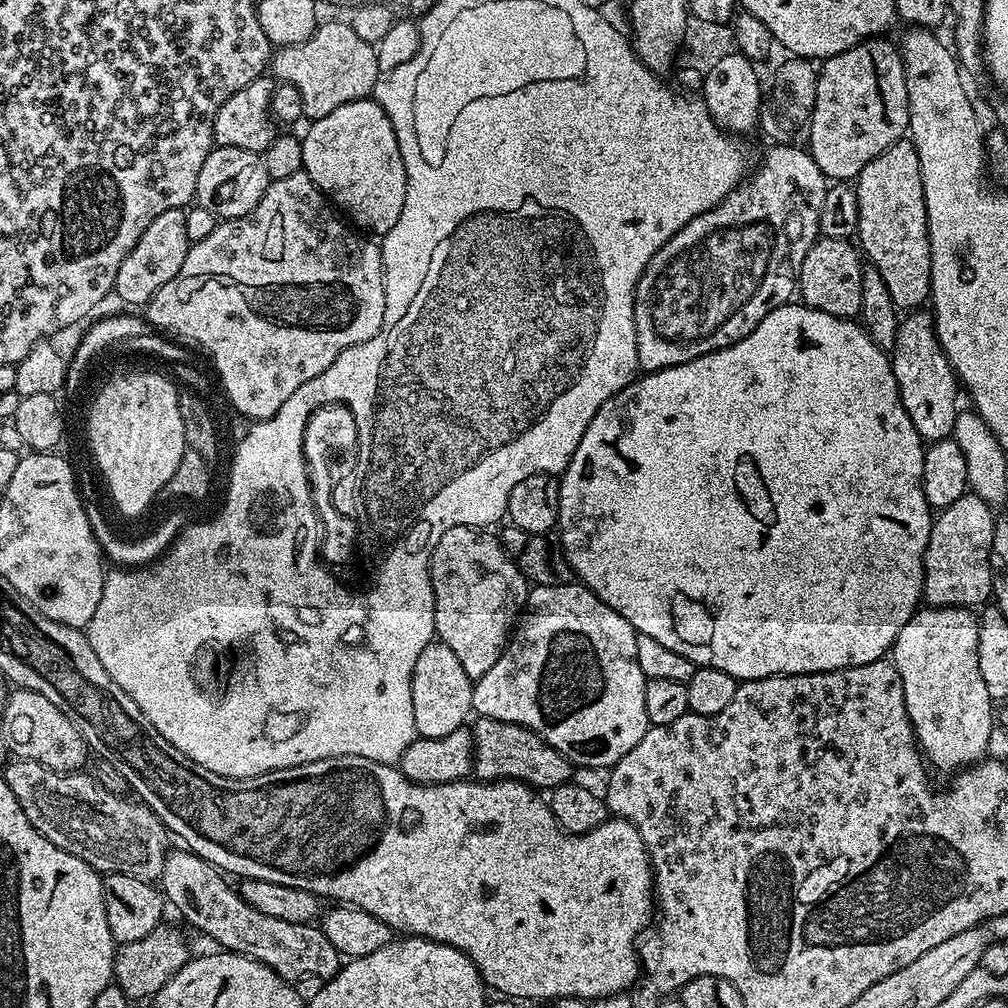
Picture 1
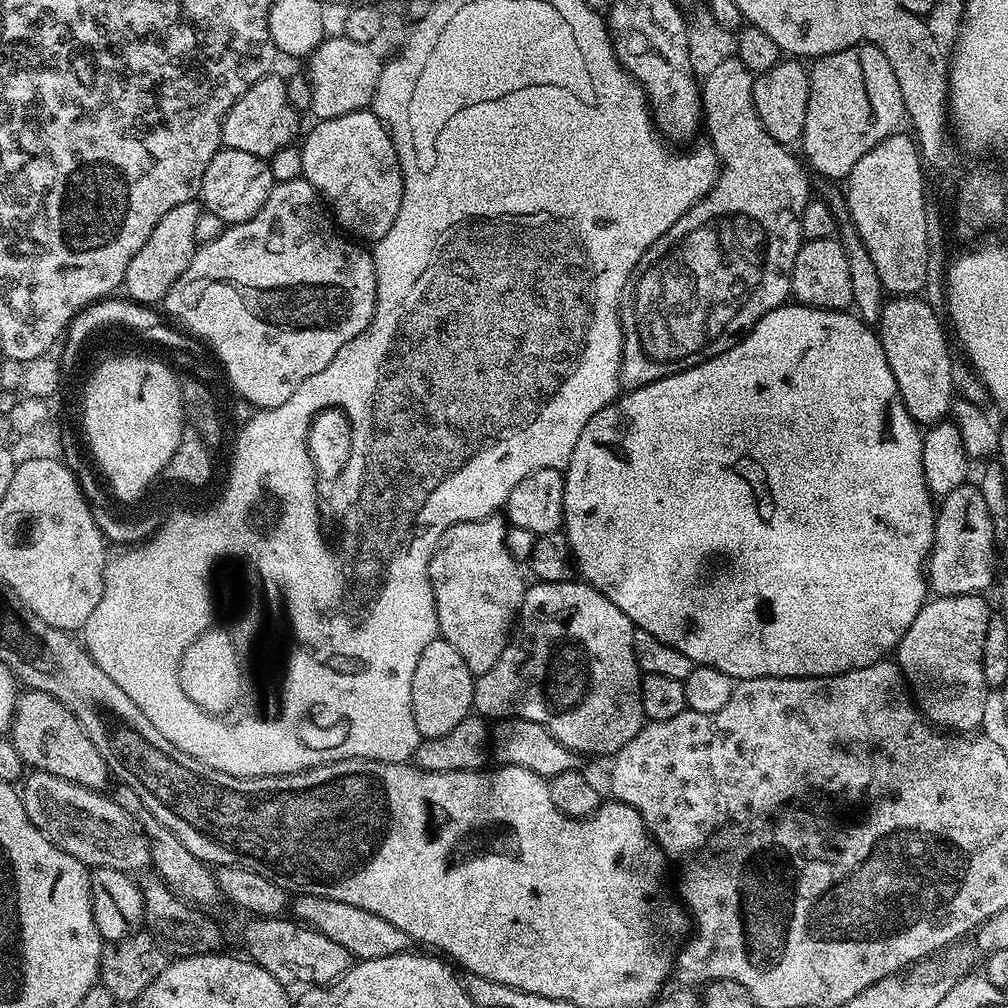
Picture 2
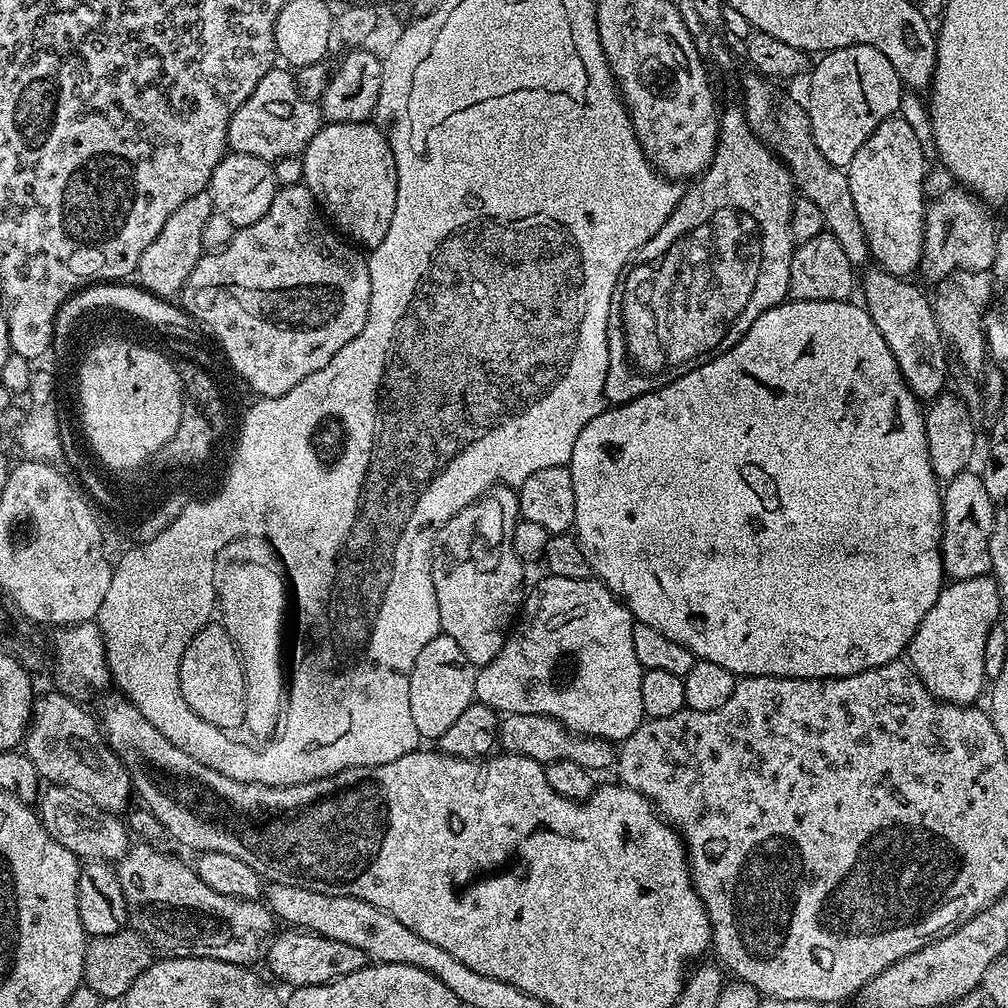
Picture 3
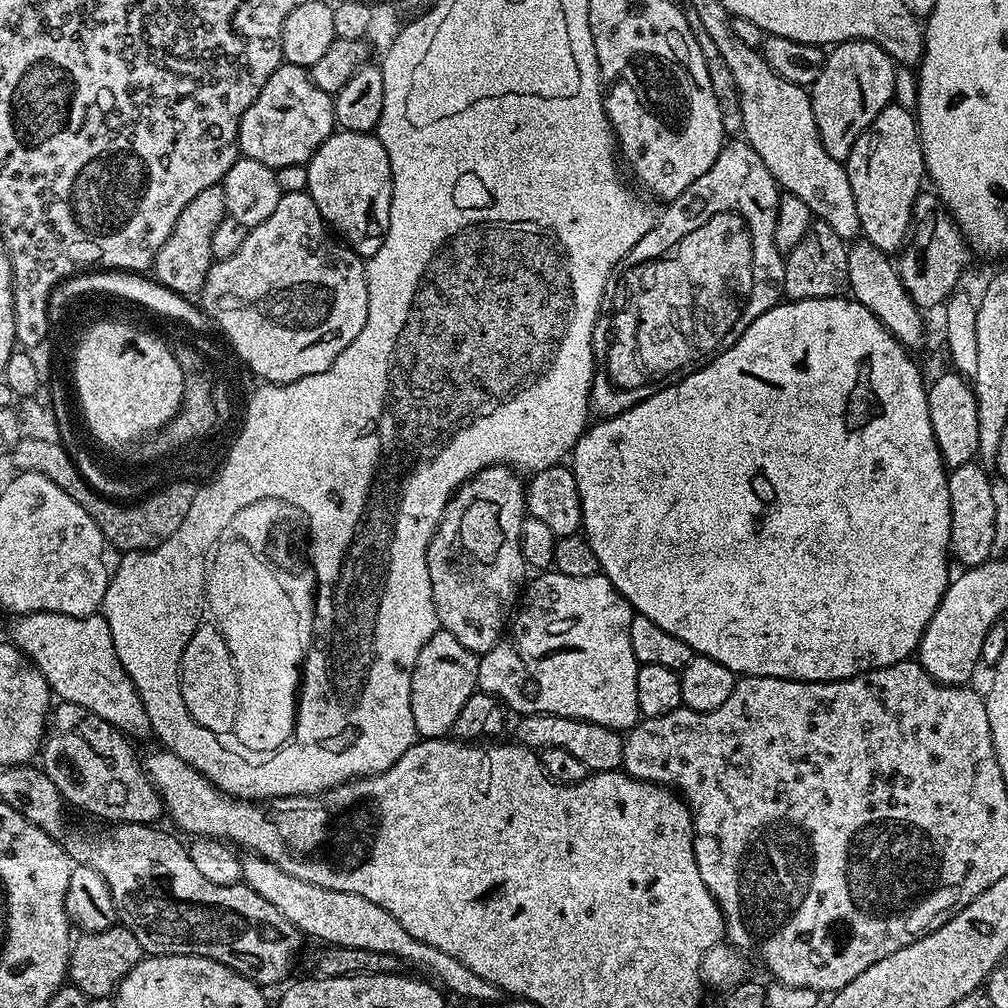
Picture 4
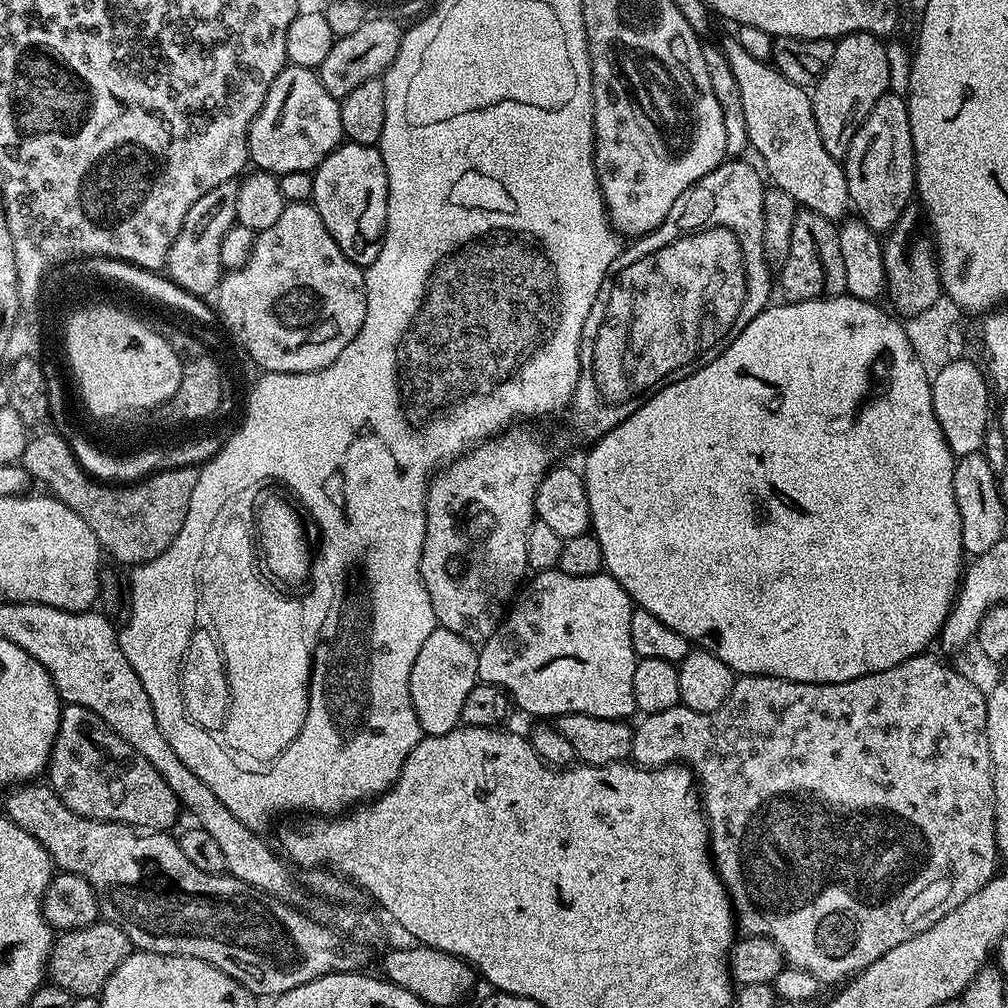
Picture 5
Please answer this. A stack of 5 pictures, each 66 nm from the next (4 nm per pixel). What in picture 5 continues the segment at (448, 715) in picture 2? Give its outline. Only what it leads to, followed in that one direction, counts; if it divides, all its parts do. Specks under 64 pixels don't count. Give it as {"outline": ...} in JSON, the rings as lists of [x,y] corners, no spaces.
{"outline":[[[439,626],[422,642],[422,650],[418,650],[418,658],[414,658],[414,670],[410,670],[410,698],[424,736],[453,732],[460,724],[466,694],[470,694],[478,682],[477,651],[477,645]]]}

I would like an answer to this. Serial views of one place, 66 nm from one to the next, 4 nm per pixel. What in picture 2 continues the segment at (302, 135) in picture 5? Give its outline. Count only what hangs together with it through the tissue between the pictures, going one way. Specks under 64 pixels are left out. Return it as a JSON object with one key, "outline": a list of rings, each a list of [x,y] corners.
{"outline":[[[269,74],[254,82],[254,86],[250,86],[250,90],[246,90],[234,106],[230,106],[222,122],[220,138],[223,147],[267,158],[297,139],[295,136],[300,128],[301,113],[290,106],[285,77],[276,75]]]}

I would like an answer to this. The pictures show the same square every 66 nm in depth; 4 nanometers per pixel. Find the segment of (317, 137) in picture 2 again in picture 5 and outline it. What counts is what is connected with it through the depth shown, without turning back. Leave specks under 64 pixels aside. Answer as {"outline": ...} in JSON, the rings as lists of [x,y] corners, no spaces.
{"outline":[[[341,143],[312,173],[314,190],[310,203],[322,214],[326,230],[338,242],[338,250],[350,262],[367,266],[378,258],[386,230],[388,179],[379,147],[371,144]]]}

